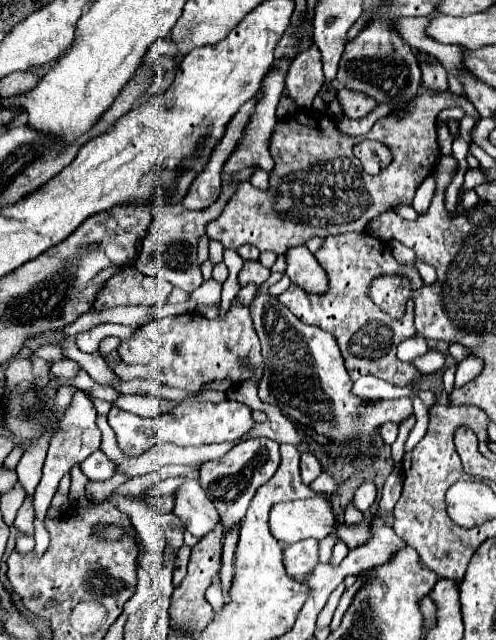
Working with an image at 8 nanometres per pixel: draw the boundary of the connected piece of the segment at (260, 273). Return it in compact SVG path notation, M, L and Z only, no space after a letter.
M248 260L248 262L244 262L244 266L242 266L240 274L238 274L238 280L240 280L240 286L246 286L250 282L254 282L254 284L260 286L260 284L266 282L268 276L270 276L268 268L264 268L260 262Z

